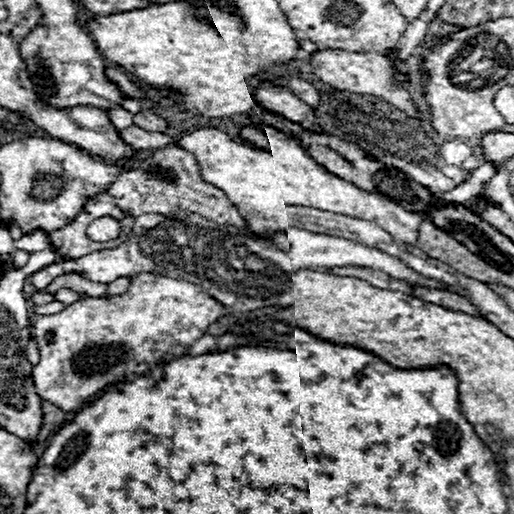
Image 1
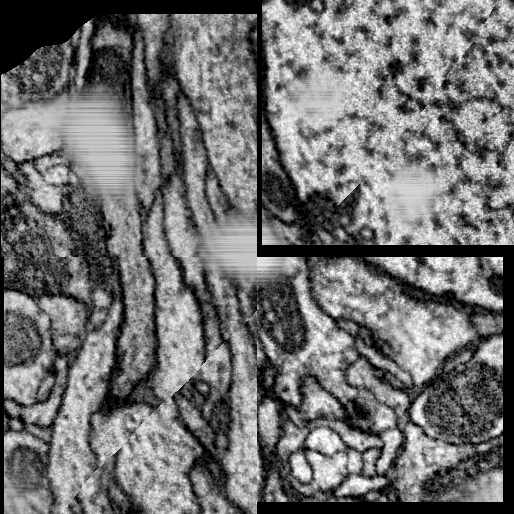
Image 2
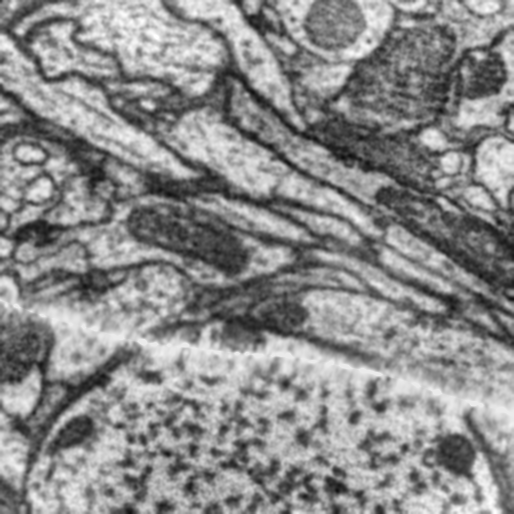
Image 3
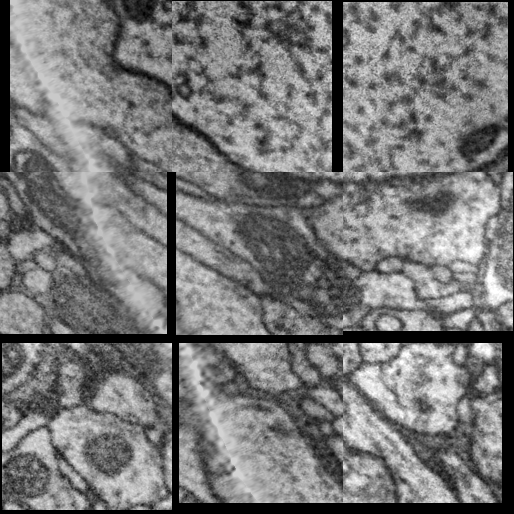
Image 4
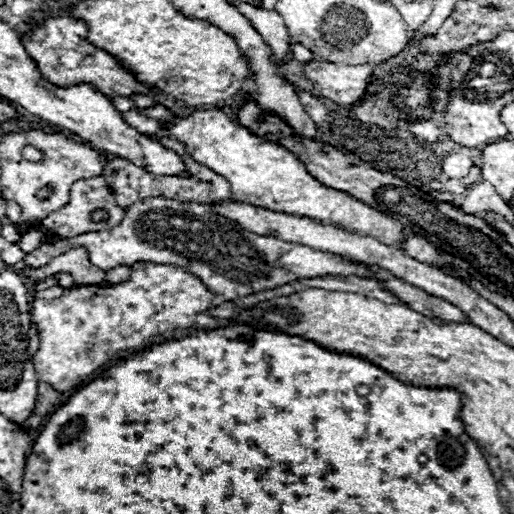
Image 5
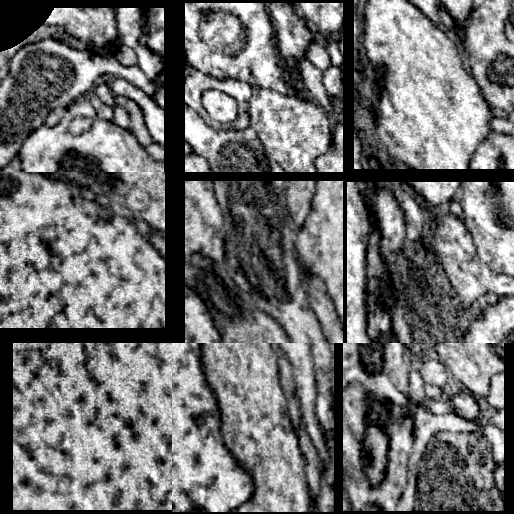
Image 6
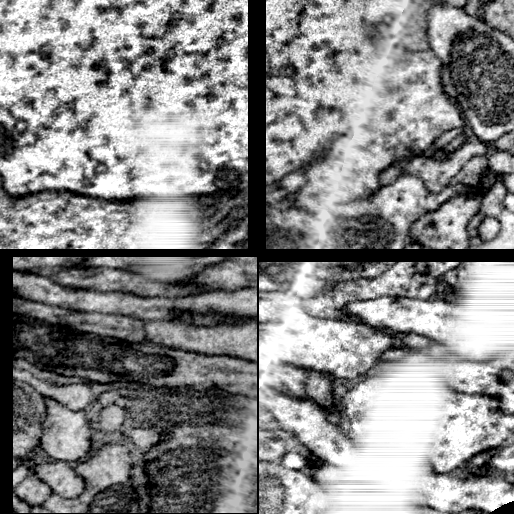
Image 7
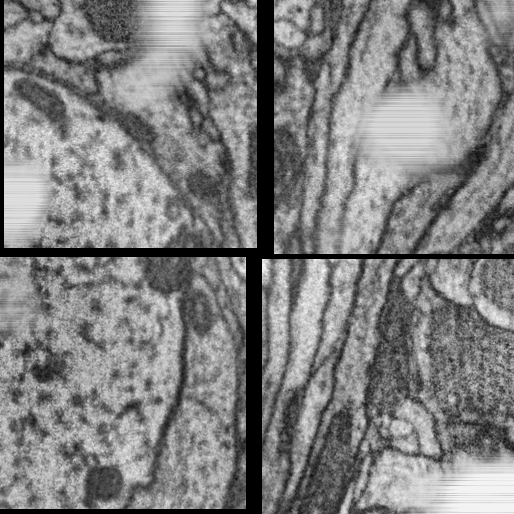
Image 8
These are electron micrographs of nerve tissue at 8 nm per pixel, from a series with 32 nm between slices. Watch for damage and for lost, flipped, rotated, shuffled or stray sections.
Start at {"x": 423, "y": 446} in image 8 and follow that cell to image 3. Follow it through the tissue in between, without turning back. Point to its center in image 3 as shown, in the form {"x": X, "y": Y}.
{"x": 435, "y": 141}

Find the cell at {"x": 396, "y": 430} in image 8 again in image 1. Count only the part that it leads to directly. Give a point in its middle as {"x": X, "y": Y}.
{"x": 454, "y": 152}

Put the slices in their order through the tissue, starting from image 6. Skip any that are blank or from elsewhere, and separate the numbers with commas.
6, 1, 4, 5, 7, 3, 2, 8

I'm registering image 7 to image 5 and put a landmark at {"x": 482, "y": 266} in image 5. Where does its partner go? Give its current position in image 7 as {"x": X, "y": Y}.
{"x": 53, "y": 332}

